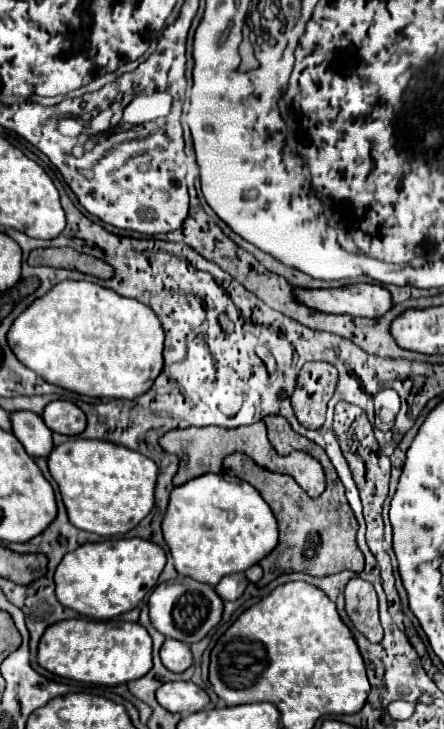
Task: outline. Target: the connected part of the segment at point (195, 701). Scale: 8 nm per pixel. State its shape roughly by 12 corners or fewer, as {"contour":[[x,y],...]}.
{"contour":[[191,681],[157,689],[157,701],[173,713],[195,713],[209,697]]}

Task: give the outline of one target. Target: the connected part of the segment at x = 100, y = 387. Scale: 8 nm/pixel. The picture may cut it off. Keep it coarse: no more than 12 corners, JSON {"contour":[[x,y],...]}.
{"contour":[[61,281],[11,325],[19,363],[97,399],[163,367],[143,303]]}

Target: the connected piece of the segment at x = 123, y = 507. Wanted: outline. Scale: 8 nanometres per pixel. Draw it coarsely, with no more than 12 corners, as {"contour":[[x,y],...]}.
{"contour":[[99,439],[47,455],[69,523],[103,537],[153,507],[157,465]]}

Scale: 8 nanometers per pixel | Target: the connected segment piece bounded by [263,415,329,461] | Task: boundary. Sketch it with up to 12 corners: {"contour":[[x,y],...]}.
{"contour":[[267,415],[269,441],[277,453],[299,449],[315,459],[329,459],[313,441],[295,433],[281,415]]}

